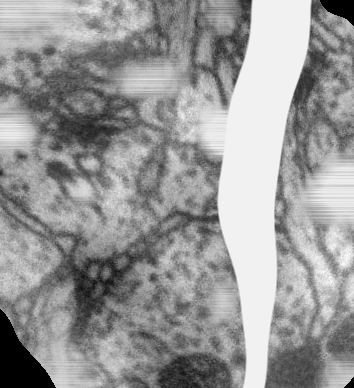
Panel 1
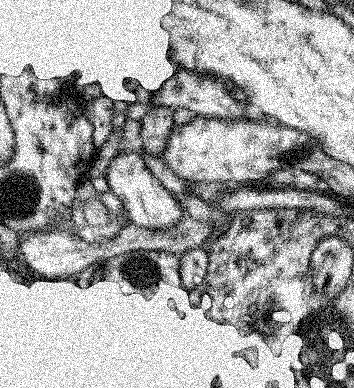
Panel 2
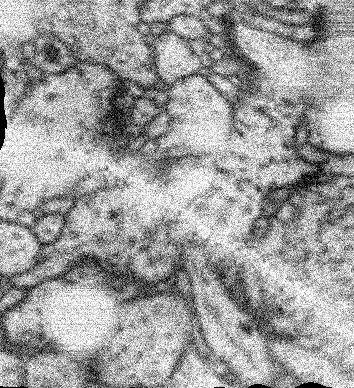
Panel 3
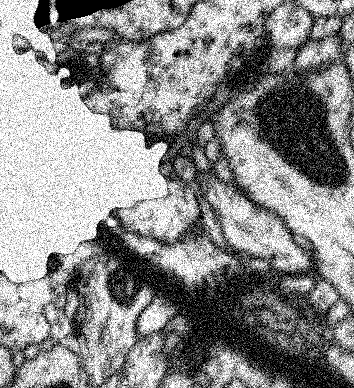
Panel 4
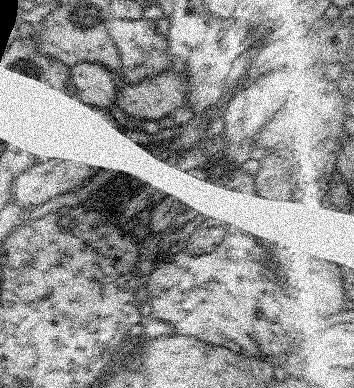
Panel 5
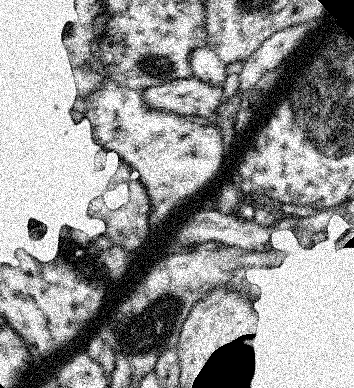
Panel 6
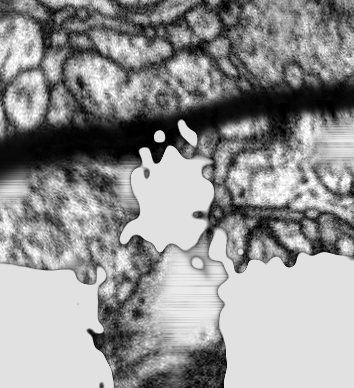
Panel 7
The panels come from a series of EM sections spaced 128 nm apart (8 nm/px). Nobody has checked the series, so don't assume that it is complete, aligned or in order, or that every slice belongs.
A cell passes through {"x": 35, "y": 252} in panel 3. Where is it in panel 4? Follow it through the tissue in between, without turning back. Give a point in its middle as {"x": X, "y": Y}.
{"x": 288, "y": 24}

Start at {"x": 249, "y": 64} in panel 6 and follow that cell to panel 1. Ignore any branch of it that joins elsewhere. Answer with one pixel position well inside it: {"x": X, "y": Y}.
{"x": 298, "y": 224}

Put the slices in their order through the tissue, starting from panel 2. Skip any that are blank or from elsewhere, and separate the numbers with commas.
2, 4, 6, 3, 1, 5, 7

